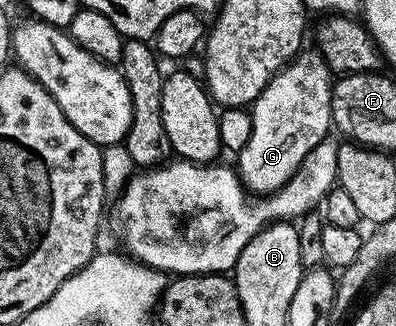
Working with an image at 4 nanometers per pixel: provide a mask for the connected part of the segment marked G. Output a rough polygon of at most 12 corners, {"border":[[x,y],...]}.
{"border":[[299,52],[249,110],[236,172],[279,189],[332,129],[332,74]]}

